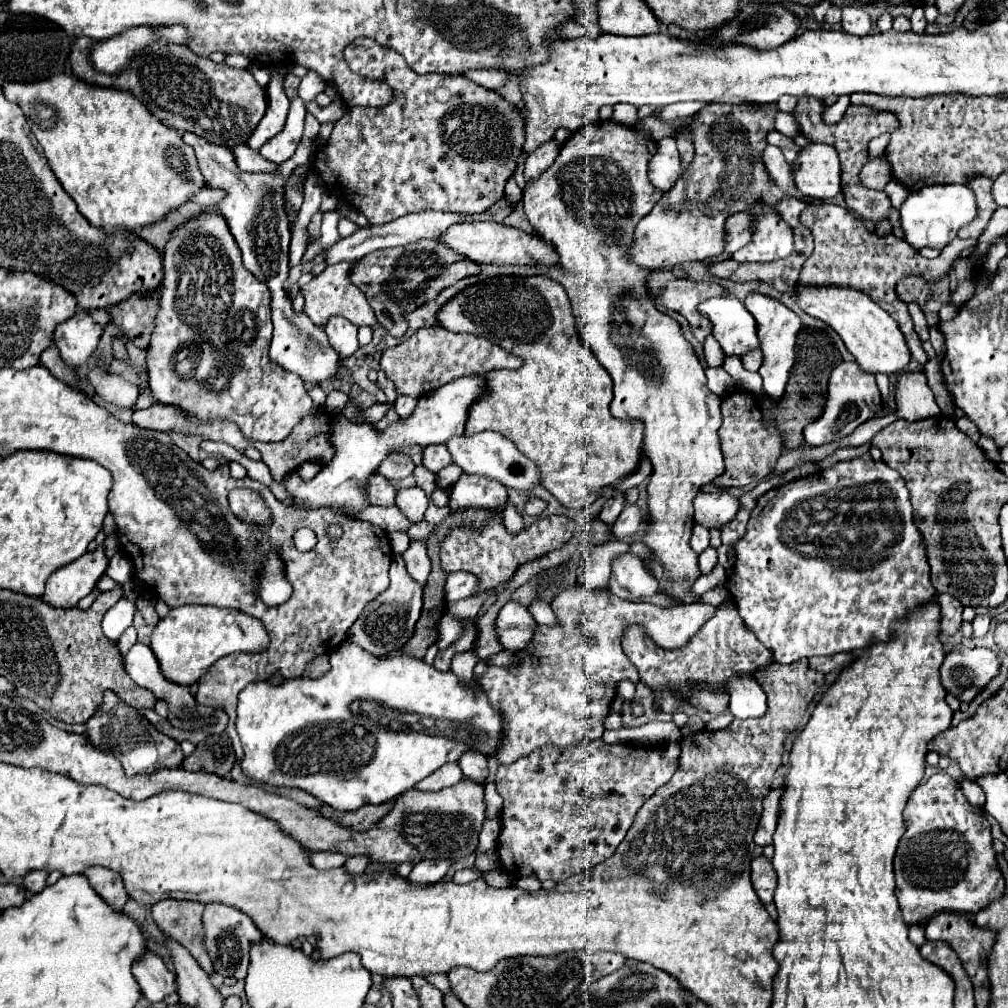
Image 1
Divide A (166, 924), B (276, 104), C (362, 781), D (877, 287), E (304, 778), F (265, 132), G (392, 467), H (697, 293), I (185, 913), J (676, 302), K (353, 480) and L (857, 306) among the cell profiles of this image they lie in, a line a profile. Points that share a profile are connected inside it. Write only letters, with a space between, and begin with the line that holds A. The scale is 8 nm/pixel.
A I
B F
C E
D
G
H J
K
L

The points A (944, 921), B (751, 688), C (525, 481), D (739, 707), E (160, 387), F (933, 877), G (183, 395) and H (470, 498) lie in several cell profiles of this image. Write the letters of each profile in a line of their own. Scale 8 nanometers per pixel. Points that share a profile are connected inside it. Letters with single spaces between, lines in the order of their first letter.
A
B D
C
E G
F
H

